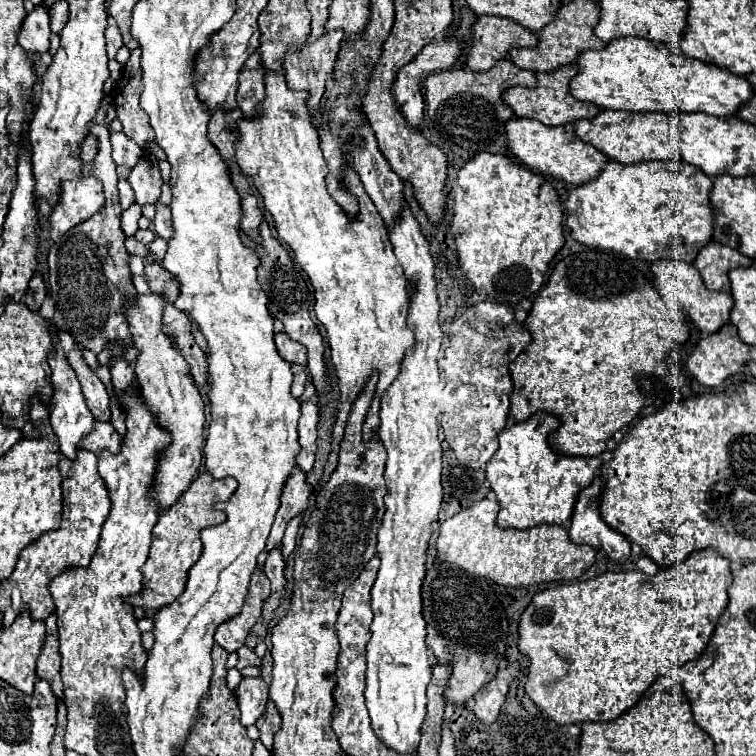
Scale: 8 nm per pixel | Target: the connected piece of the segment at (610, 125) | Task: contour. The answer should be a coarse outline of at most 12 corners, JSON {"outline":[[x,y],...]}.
{"outline":[[605,110],[573,124],[611,160],[679,160],[677,118]]}

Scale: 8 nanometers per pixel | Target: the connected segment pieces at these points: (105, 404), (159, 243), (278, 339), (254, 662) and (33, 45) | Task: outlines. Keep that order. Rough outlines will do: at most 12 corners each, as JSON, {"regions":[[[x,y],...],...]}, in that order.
{"regions":[[[77,344],[67,360],[81,382],[95,420],[111,420],[103,382],[85,364]],[[163,238],[151,242],[149,252],[155,262],[161,262],[167,250],[167,242]],[[275,334],[279,354],[291,364],[307,364],[305,346]],[[239,648],[237,670],[245,666],[259,666],[257,654],[247,648]],[[27,14],[19,44],[29,54],[49,52],[49,14]]]}

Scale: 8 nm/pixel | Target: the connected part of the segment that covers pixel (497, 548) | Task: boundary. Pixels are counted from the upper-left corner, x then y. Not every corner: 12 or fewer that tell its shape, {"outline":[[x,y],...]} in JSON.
{"outline":[[485,498],[445,520],[439,558],[511,588],[595,562],[565,526],[499,528]]}

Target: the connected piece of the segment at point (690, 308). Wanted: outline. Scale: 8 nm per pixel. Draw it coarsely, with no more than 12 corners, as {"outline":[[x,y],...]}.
{"outline":[[679,260],[651,264],[657,292],[679,302],[703,336],[715,334],[733,296],[707,290],[699,270]]}

